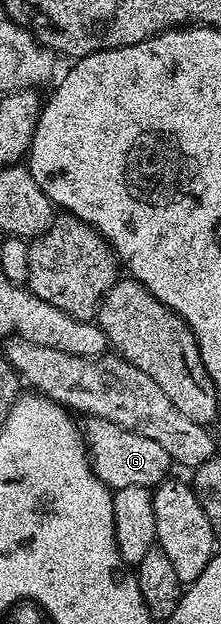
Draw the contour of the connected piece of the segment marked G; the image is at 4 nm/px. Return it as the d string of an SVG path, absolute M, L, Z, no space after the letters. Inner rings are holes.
M87 418L84 423L84 438L86 449L90 456L90 468L96 477L114 491L127 488L130 485L144 486L153 489L159 483L165 483L171 478L172 460L168 449L156 445L148 437L129 432L112 421L97 418Z

